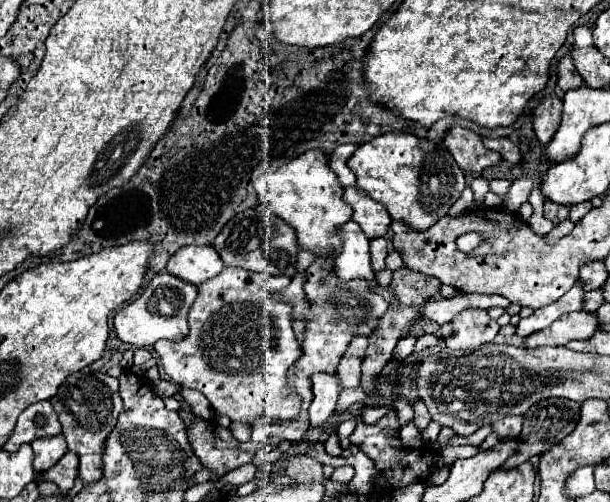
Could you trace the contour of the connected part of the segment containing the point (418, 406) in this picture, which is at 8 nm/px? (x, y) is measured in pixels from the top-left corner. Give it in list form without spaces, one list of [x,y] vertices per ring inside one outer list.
[[[415,399],[411,403],[411,407],[415,409],[415,425],[419,427],[419,431],[423,431],[425,425],[431,421],[431,415],[429,415],[429,411],[427,411],[427,407],[425,407],[425,403],[421,399]]]

